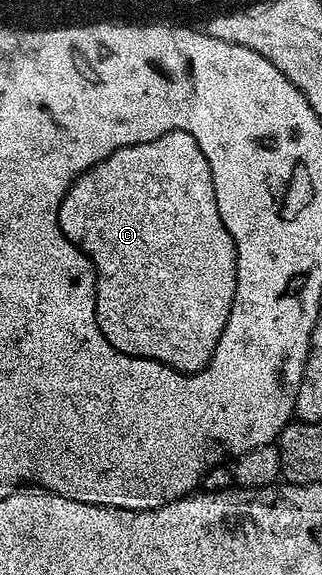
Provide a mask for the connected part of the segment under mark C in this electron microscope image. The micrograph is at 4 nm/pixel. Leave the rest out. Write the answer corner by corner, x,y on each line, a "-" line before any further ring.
167,136
167,140
159,140
159,144
143,144
143,148
127,148
127,152
119,152
119,156
111,156
103,168
95,168
91,176
83,176
83,180
71,188
71,196
67,196
67,204
63,204
63,228
67,228
67,236
79,240
83,248
107,248
107,268
99,268
99,288
111,288
111,292
103,292
99,316
107,320
107,312
111,312
115,324
119,324
119,316
131,316
127,324
135,324
135,356
151,356
159,368
167,368
167,372
175,372
175,376
183,376
183,380
203,376
203,372
215,364
219,344
223,344
223,332
227,332
231,312
235,312
235,296
239,296
239,240
235,240
235,232
223,224
223,212
219,212
211,188
207,188
207,160
199,156
199,148
195,148
191,140

